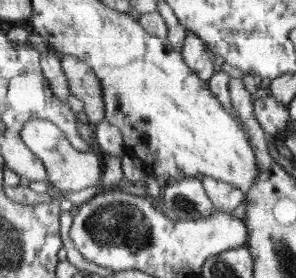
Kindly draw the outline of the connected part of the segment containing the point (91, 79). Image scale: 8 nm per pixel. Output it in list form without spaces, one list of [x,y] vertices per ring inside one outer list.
[[[61,56],[61,61],[63,62],[63,70],[69,81],[69,88],[71,93],[78,96],[80,99],[85,101],[87,105],[85,107],[85,115],[83,118],[92,124],[97,124],[105,119],[107,115],[107,109],[105,106],[105,95],[101,85],[99,77],[96,75],[94,69],[90,65],[84,63],[79,57],[76,56]]]

